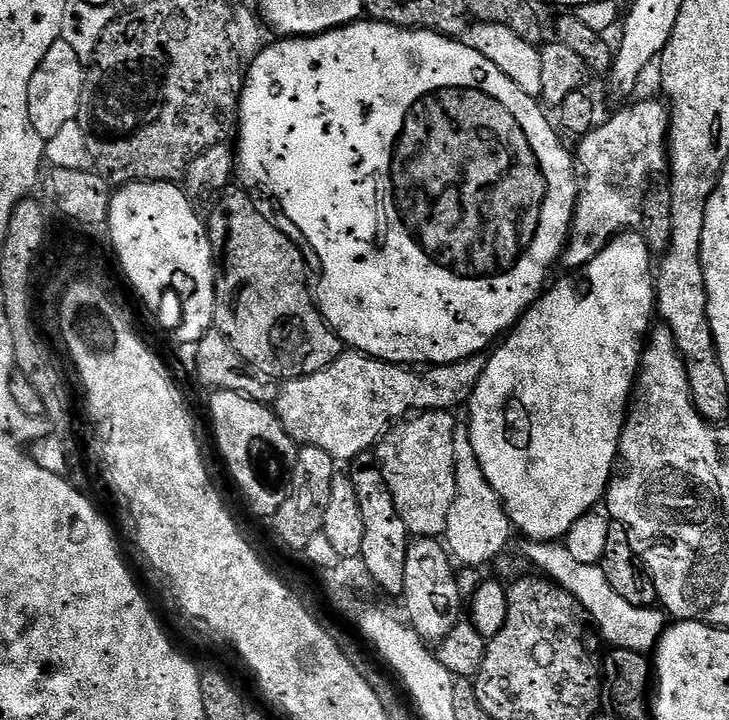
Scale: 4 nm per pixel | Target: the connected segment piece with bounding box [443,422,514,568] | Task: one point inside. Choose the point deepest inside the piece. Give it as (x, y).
(478, 530)

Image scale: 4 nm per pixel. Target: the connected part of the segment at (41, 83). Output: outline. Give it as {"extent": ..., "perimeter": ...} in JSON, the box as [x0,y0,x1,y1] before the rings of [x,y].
{"extent":[28,39,86,142],"perimeter":[[[58,39],[50,50],[46,50],[46,58],[34,70],[34,78],[30,78],[28,105],[30,106],[30,126],[38,130],[38,134],[47,142],[66,126],[66,122],[77,119],[80,114],[80,103],[84,93],[86,64],[75,54],[73,47],[66,41]]]}

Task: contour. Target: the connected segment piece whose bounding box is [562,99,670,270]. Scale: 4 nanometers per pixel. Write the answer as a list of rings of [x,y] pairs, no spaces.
[[[657,99],[657,100],[658,101],[656,101],[656,100],[640,100],[637,102],[637,104],[629,103],[627,106],[624,106],[624,107],[629,106],[629,108],[624,108],[621,110],[621,112],[614,113],[613,116],[610,117],[609,120],[605,122],[605,124],[604,124],[604,121],[597,123],[596,127],[593,128],[592,131],[588,132],[587,134],[585,134],[582,137],[579,137],[577,144],[580,144],[580,145],[578,145],[577,148],[574,148],[574,159],[578,165],[578,176],[580,179],[579,184],[578,184],[578,195],[576,197],[576,212],[572,216],[572,230],[570,233],[570,239],[569,239],[568,243],[565,244],[565,246],[564,246],[564,254],[562,257],[563,263],[565,263],[565,262],[568,263],[570,267],[580,268],[580,270],[587,269],[588,264],[594,258],[598,258],[598,254],[602,254],[602,250],[606,250],[606,246],[612,239],[614,239],[616,236],[621,236],[624,232],[631,232],[633,230],[639,229],[641,227],[641,225],[643,225],[643,222],[644,222],[644,218],[643,218],[644,200],[648,196],[648,189],[653,187],[654,180],[652,180],[652,176],[656,176],[659,174],[660,171],[662,171],[662,170],[665,171],[665,169],[668,168],[668,126],[670,123],[670,109],[669,109],[667,103],[661,102],[659,99]]]

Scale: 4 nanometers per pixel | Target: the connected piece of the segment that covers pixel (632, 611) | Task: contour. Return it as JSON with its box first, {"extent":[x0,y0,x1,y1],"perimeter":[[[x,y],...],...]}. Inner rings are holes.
{"extent":[522,540,666,654],"perimeter":[[[528,540],[522,549],[522,555],[529,560],[533,569],[564,585],[565,590],[580,603],[581,609],[596,623],[598,631],[604,635],[605,645],[613,648],[625,648],[645,654],[651,653],[660,641],[660,635],[666,627],[666,616],[659,607],[643,608],[618,598],[614,586],[606,578],[600,564],[583,564],[570,558],[570,550],[560,542],[541,542]]]}

